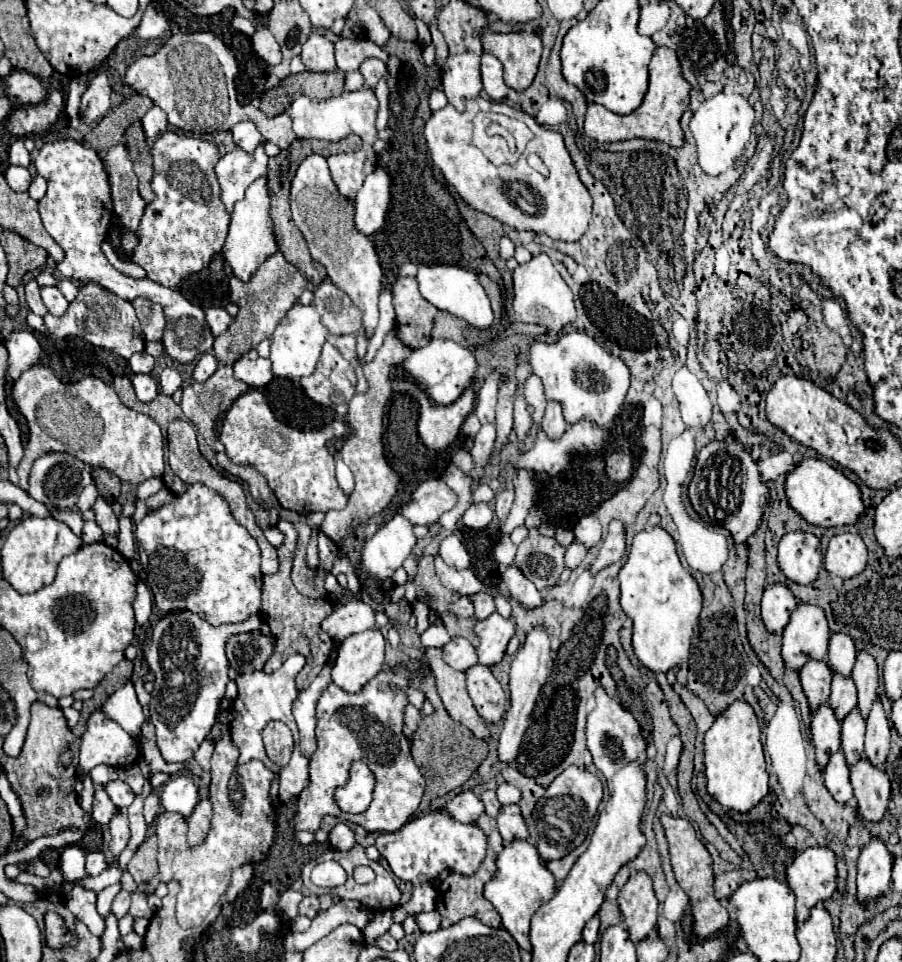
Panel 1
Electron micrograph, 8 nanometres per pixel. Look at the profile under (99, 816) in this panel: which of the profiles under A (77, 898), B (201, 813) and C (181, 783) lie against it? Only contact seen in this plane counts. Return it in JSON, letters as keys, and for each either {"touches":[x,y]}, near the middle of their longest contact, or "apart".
{"A":"apart","B":"apart","C":"apart"}

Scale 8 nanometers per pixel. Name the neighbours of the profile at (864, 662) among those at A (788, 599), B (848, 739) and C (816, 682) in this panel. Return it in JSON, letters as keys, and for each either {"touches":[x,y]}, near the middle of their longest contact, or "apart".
{"A":"apart","B":{"touches":[860,714]},"C":"apart"}

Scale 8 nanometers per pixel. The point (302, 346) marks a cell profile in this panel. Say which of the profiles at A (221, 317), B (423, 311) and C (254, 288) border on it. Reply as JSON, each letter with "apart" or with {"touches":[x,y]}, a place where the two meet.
{"A":"apart","B":"apart","C":{"touches":[282,318]}}

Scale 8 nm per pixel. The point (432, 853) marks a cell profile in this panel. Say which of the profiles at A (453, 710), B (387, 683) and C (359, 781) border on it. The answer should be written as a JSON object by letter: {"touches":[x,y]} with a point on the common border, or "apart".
{"A":"apart","B":{"touches":[400,828]},"C":"apart"}

